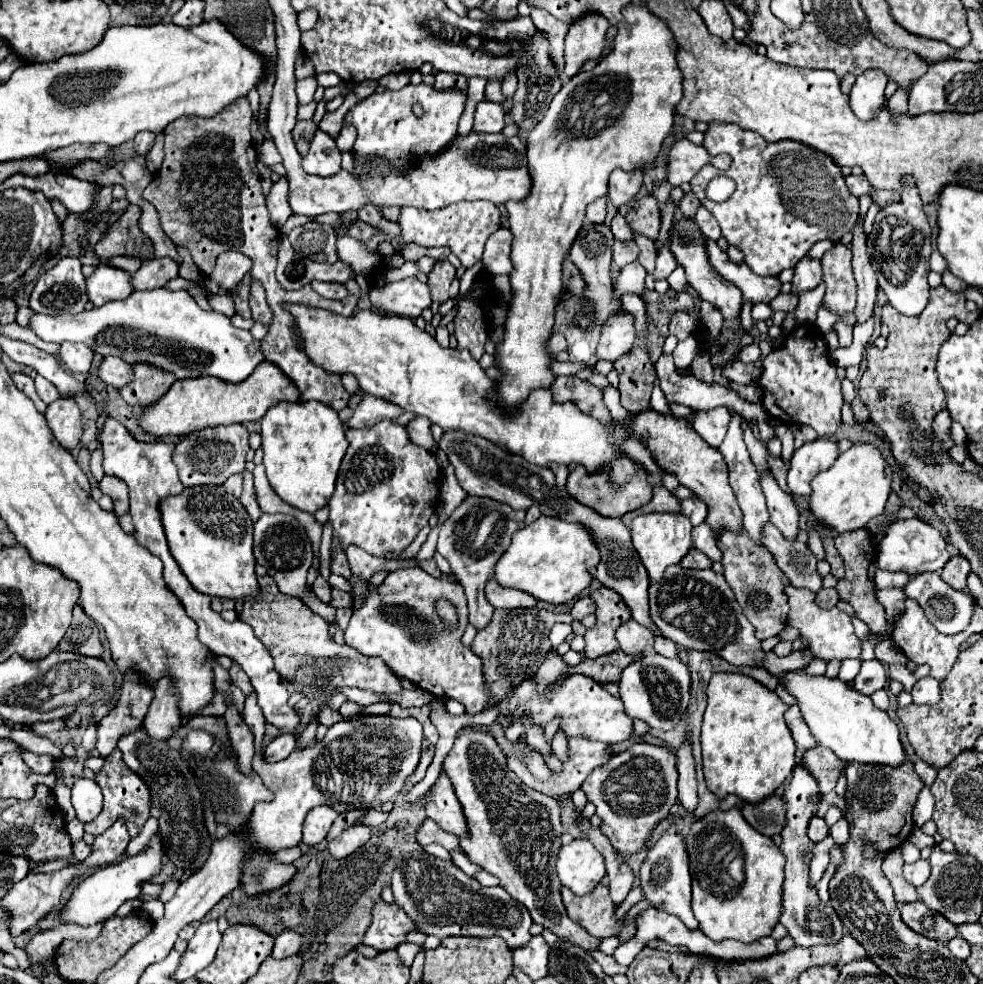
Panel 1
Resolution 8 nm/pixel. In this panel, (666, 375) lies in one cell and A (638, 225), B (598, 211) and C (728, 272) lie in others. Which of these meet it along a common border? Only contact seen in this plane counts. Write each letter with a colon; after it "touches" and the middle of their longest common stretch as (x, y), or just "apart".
A: apart
B: apart
C: apart

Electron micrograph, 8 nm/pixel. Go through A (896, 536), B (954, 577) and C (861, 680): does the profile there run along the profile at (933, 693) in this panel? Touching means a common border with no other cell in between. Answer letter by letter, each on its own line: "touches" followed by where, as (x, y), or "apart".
A: apart
B: apart
C: apart

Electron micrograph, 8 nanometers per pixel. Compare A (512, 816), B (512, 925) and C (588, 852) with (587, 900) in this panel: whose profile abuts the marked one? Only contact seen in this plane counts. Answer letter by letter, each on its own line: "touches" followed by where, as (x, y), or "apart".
A: touches (574, 920)
B: apart
C: touches (580, 894)

